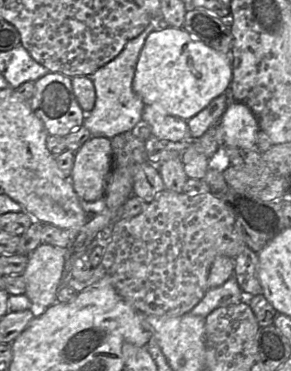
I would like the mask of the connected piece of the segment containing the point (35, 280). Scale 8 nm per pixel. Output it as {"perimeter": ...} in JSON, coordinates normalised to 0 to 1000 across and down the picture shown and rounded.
{"perimeter":[[[141,655],[100,685],[93,717],[76,736],[86,795],[110,817],[103,836],[137,852],[196,811],[196,787],[216,763],[227,668]]]}

